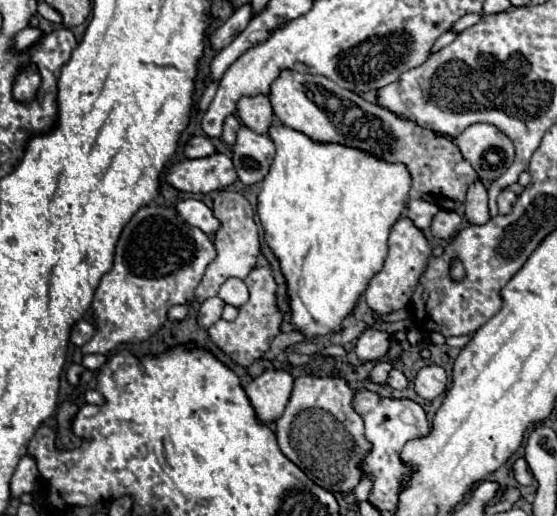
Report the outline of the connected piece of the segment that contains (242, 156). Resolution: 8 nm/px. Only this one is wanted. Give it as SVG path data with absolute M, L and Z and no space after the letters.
M242 126L238 132L236 146L232 150L234 170L244 186L252 186L264 180L274 160L274 142L270 136L260 136L250 128Z

